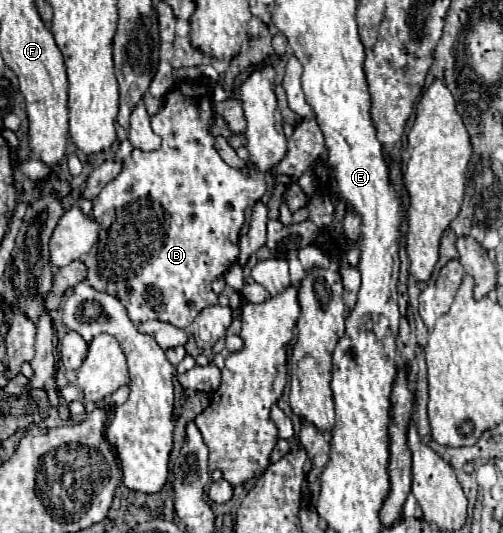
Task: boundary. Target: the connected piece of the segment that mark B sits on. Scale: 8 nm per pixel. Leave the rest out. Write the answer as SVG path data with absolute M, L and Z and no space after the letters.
M181 82L175 84L163 100L163 108L151 118L151 128L157 136L161 136L161 148L155 152L143 152L143 150L133 150L131 158L125 160L125 166L121 170L121 174L109 182L101 194L95 198L95 206L91 212L91 218L101 226L99 228L99 238L93 244L93 250L83 258L83 264L87 266L87 282L89 286L93 286L99 292L107 292L111 296L117 296L121 300L121 304L127 308L129 318L139 324L139 322L147 322L147 320L161 320L161 322L169 322L177 328L189 328L193 318L207 306L217 306L217 294L211 290L211 282L223 274L235 260L237 260L237 240L239 240L239 230L243 228L245 222L245 211L252 208L255 202L265 194L267 186L265 186L265 174L253 166L247 168L231 168L229 164L225 164L221 160L221 156L217 154L213 142L215 136L211 134L209 126L213 120L213 100L211 100L211 92L207 90L207 86L197 86L197 84L189 84L189 82Z

